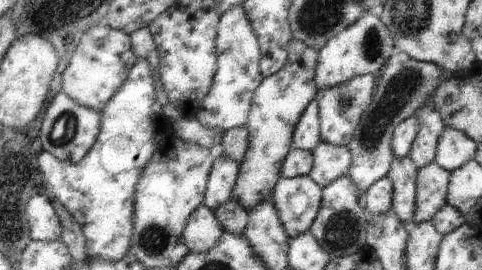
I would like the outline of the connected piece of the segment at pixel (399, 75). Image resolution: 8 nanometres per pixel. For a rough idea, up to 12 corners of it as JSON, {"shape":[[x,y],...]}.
{"shape":[[405,52],[385,62],[348,144],[361,201],[387,177],[393,130],[444,70]]}

